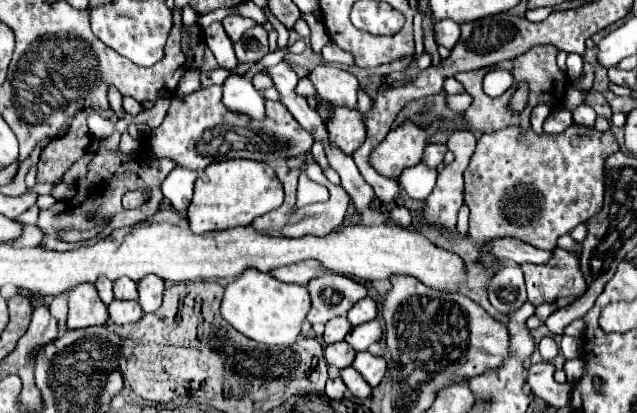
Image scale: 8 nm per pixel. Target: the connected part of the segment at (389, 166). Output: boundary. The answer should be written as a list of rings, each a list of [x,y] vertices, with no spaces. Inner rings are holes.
[[[404,123],[398,129],[392,129],[386,139],[370,153],[370,165],[384,177],[400,177],[404,169],[422,161],[426,137],[430,137],[434,131],[436,127],[422,131],[412,123]]]

